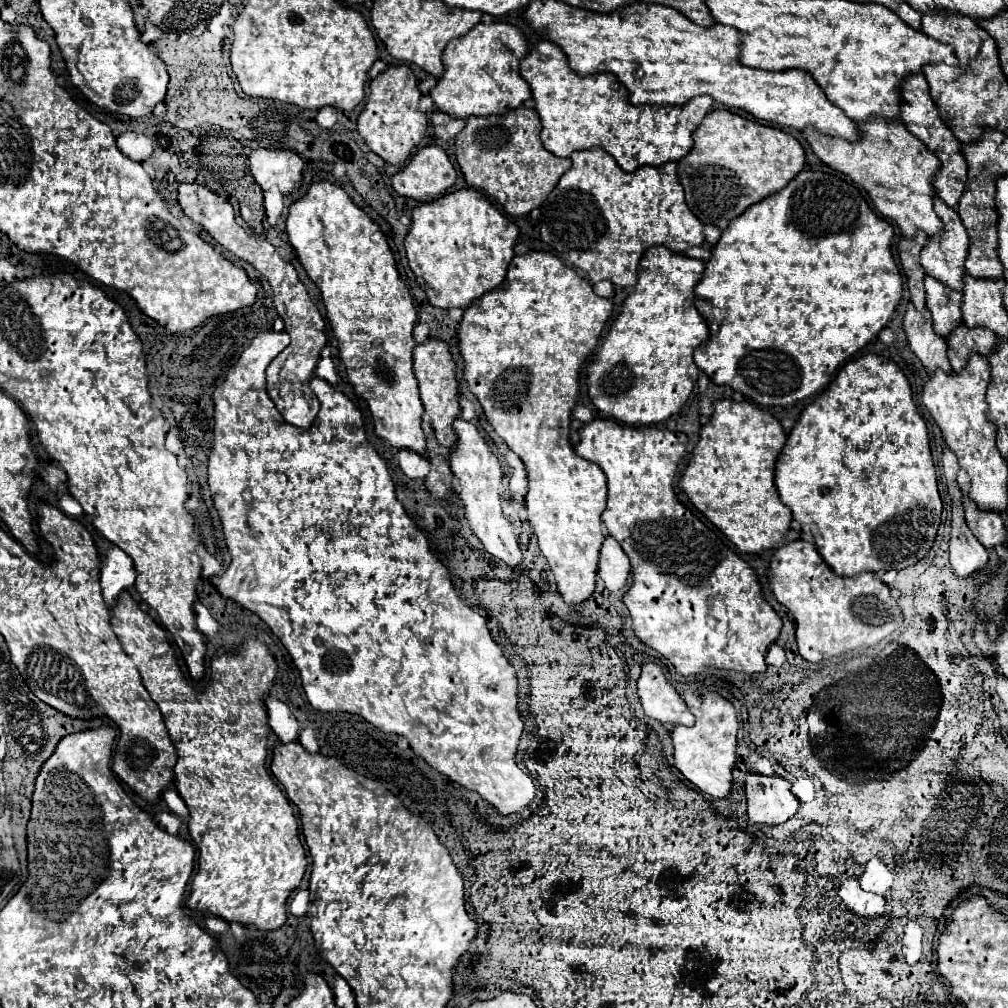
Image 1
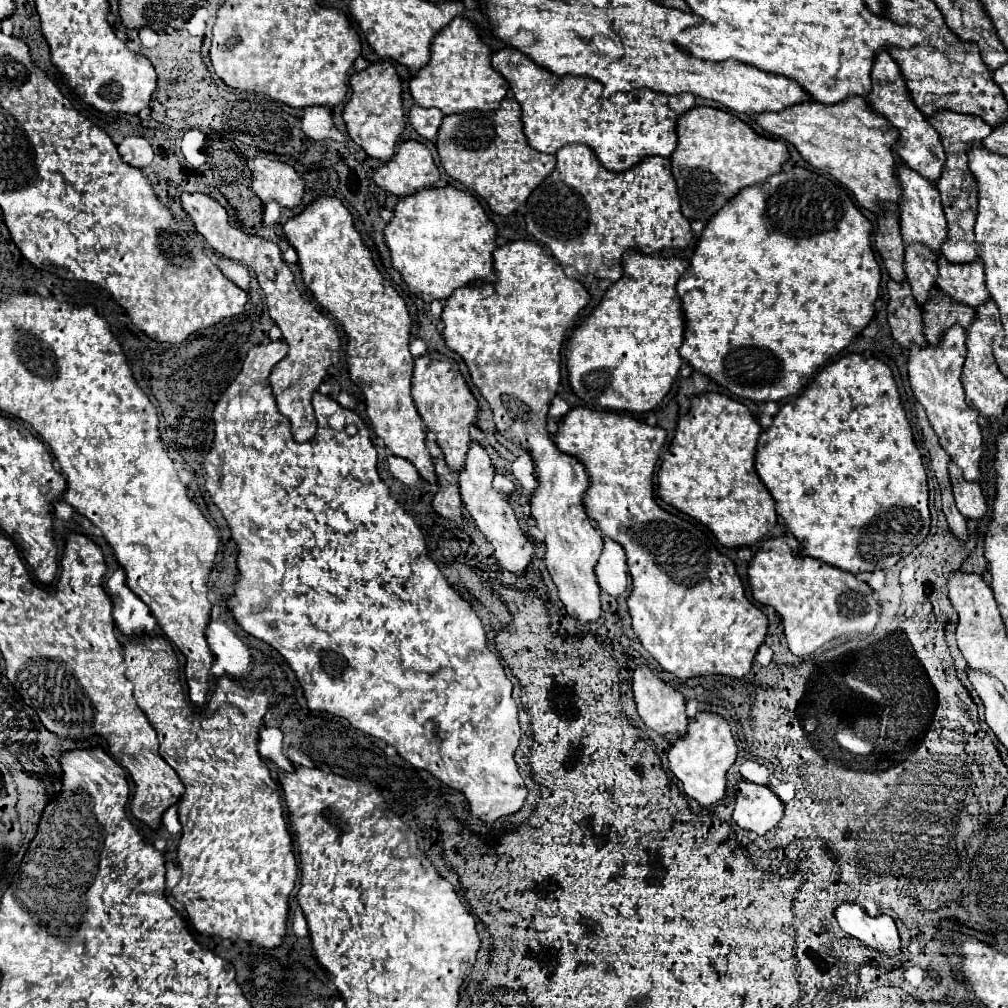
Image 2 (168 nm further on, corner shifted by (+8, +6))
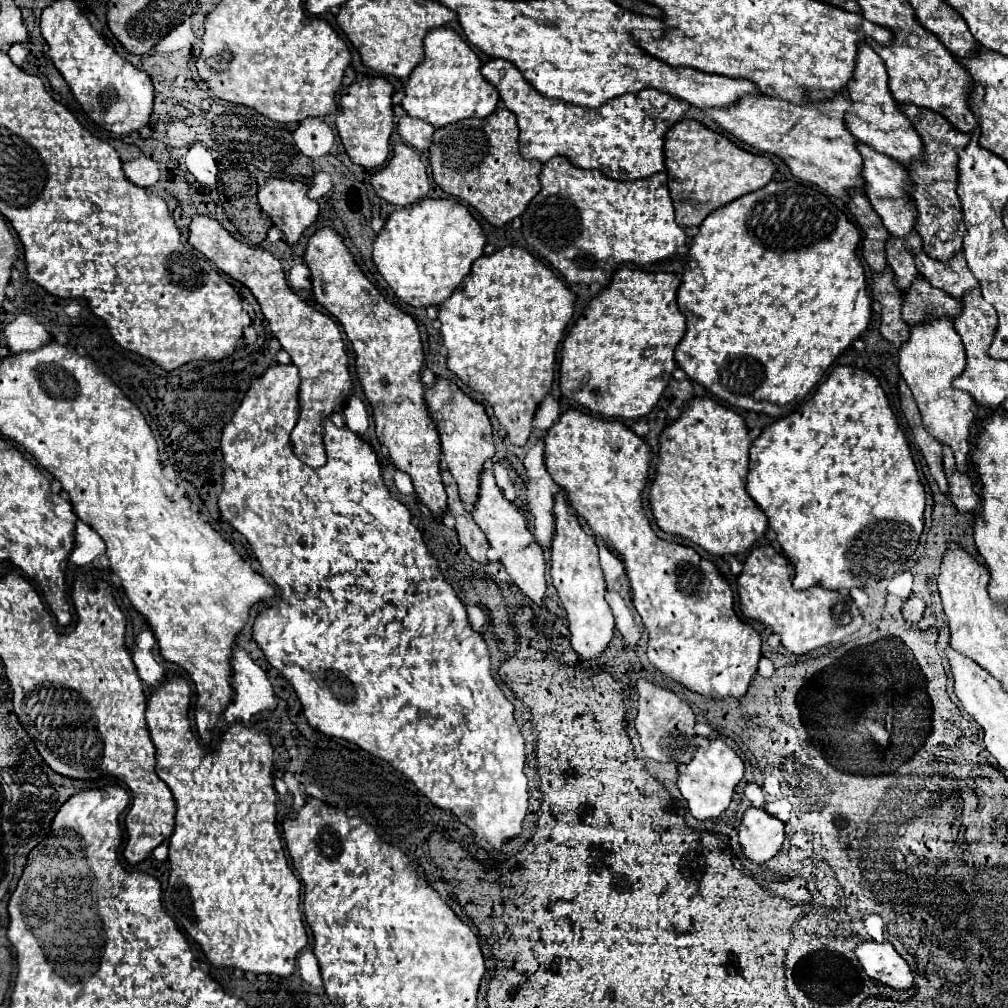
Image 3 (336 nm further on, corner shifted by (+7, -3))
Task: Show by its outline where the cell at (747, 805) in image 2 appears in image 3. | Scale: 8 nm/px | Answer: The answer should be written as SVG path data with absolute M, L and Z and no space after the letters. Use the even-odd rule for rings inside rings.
M749 807L743 813L743 821L739 825L739 845L753 863L765 863L775 857L781 849L785 831L783 821L769 815L761 807Z

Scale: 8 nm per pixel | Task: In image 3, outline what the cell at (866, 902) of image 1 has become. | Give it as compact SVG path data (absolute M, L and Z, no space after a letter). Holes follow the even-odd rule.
M863 941L853 953L869 977L895 989L909 989L913 985L913 973L891 941Z

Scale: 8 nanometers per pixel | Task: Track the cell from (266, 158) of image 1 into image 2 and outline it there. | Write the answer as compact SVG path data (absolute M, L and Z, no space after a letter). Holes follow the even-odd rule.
M258 156L254 160L252 190L262 202L274 200L284 208L296 208L302 202L304 180L286 162Z

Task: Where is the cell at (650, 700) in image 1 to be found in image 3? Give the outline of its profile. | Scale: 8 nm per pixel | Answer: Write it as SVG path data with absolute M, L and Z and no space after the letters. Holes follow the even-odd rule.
M637 681L637 691L639 691L639 711L635 717L635 727L639 733L639 741L643 747L643 753L655 761L667 763L675 761L677 765L689 763L691 755L695 753L695 715L691 707L681 701L673 691L655 687L649 681Z

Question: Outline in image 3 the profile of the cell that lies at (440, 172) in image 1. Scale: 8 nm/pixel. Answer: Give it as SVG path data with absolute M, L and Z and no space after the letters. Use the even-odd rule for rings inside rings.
M405 143L393 147L393 157L371 177L371 185L381 199L399 207L419 203L431 189L421 155Z

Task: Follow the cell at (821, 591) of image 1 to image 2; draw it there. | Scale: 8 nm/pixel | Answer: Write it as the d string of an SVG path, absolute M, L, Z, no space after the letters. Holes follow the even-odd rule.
M790 536L768 538L762 542L748 568L748 582L754 600L772 606L780 614L790 652L796 656L812 654L816 648L838 636L870 634L878 622L880 604L868 584L856 580L850 572L842 572L820 560L802 558L798 554L798 542Z

